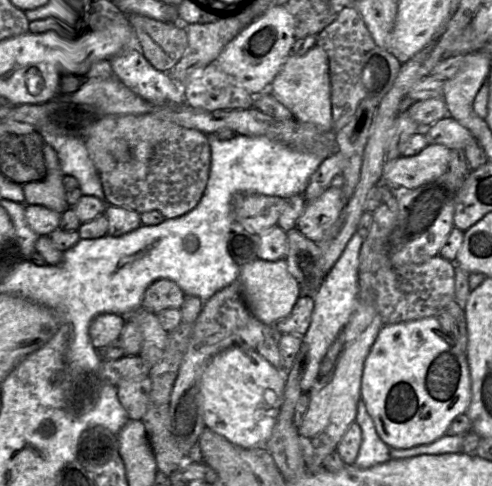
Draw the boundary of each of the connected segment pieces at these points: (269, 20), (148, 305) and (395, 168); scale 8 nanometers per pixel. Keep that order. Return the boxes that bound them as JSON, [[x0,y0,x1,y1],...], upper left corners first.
[[215,5,296,95],[141,279,184,314],[383,144,451,189]]

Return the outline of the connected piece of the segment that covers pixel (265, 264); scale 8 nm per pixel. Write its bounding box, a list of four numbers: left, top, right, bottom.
[238,258,301,324]

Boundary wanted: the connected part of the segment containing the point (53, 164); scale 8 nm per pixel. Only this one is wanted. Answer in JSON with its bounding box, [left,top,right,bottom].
[22,144,68,213]

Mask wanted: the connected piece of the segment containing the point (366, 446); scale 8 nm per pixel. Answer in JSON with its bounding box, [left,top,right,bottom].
[353,399,392,469]

